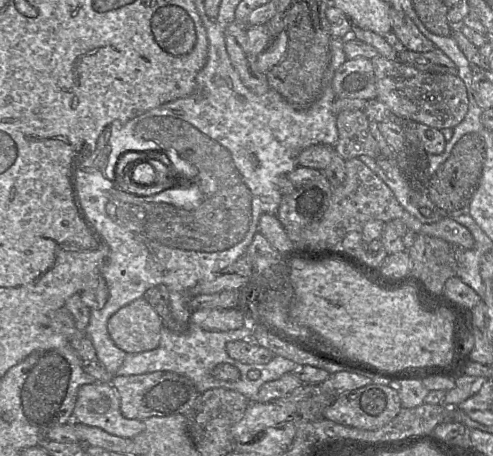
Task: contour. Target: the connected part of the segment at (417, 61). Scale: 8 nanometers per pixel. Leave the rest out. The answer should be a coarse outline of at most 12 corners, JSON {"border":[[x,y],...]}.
{"border":[[436,47],[405,49],[396,61],[423,72],[458,74],[455,63]]}

